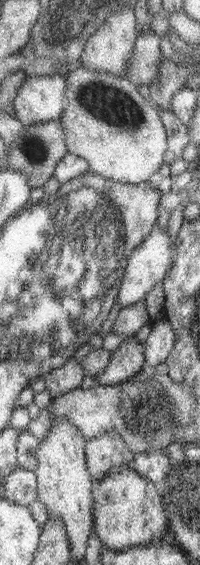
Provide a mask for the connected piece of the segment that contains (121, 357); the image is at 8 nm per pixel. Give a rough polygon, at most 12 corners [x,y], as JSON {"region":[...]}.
{"region":[[137,335],[121,339],[107,371],[95,379],[115,385],[133,379],[147,364]]}

